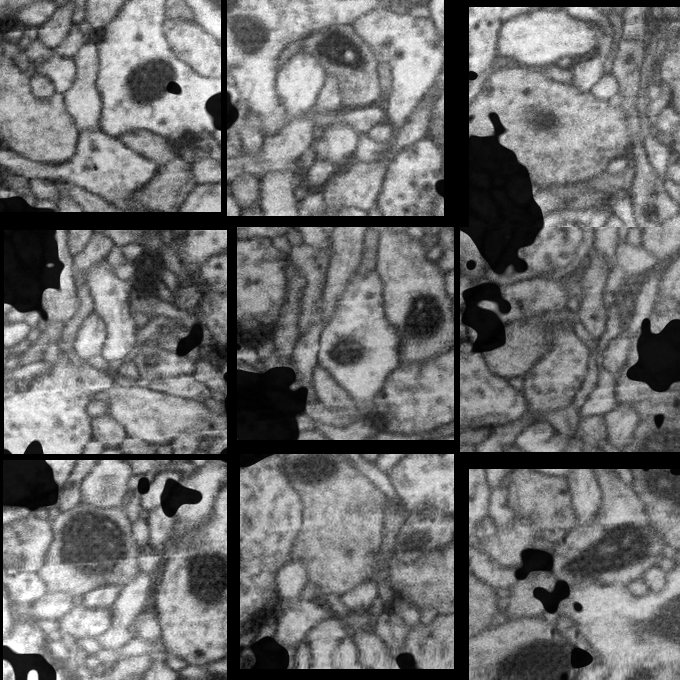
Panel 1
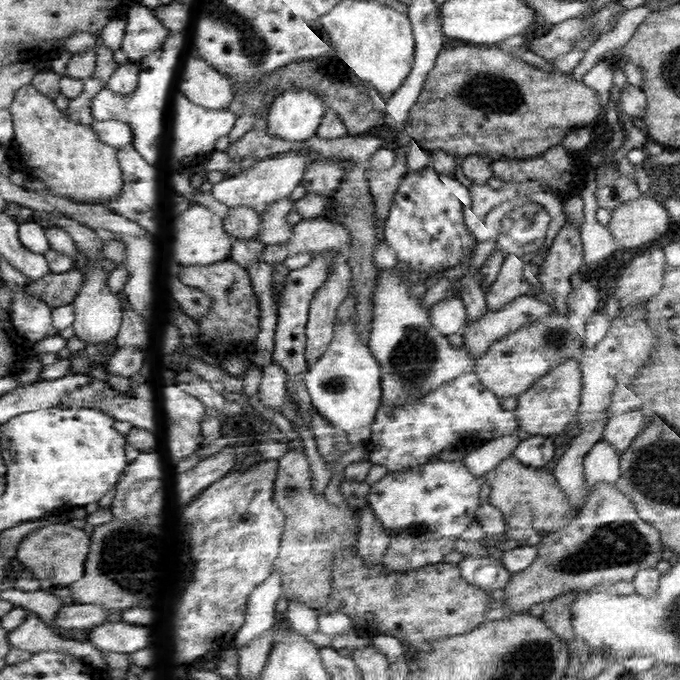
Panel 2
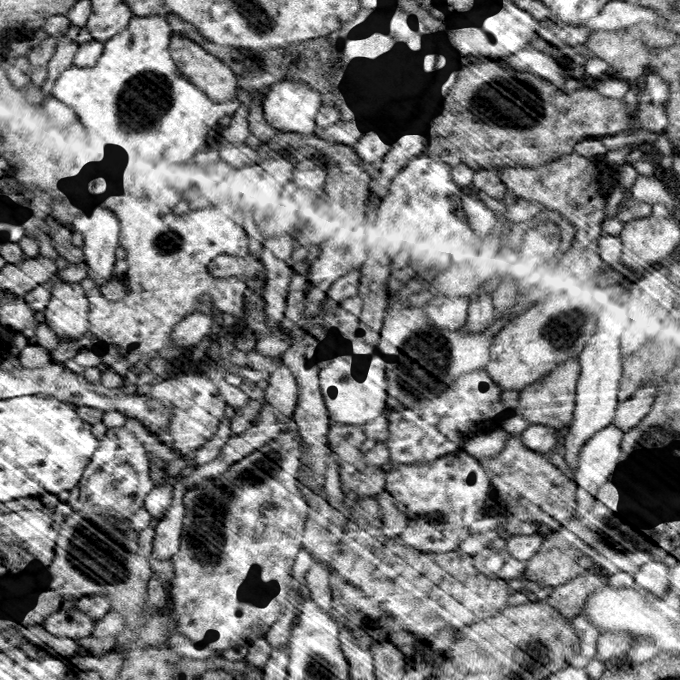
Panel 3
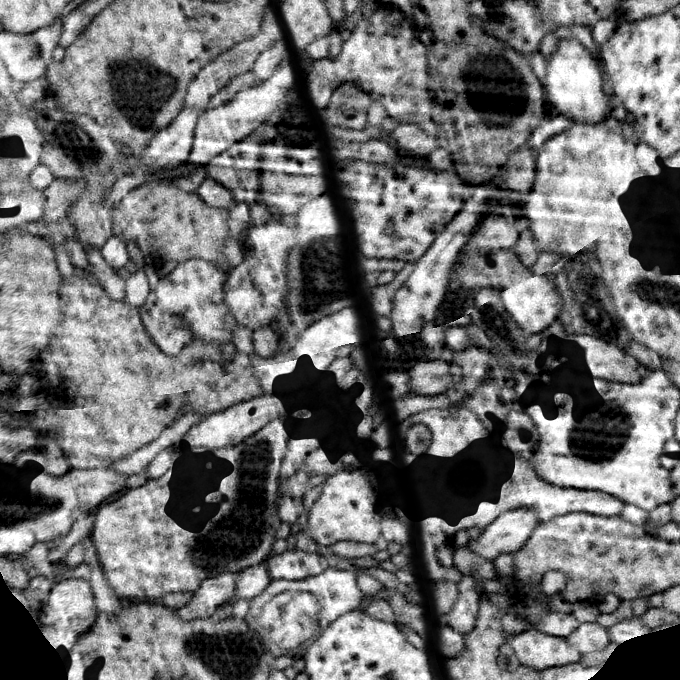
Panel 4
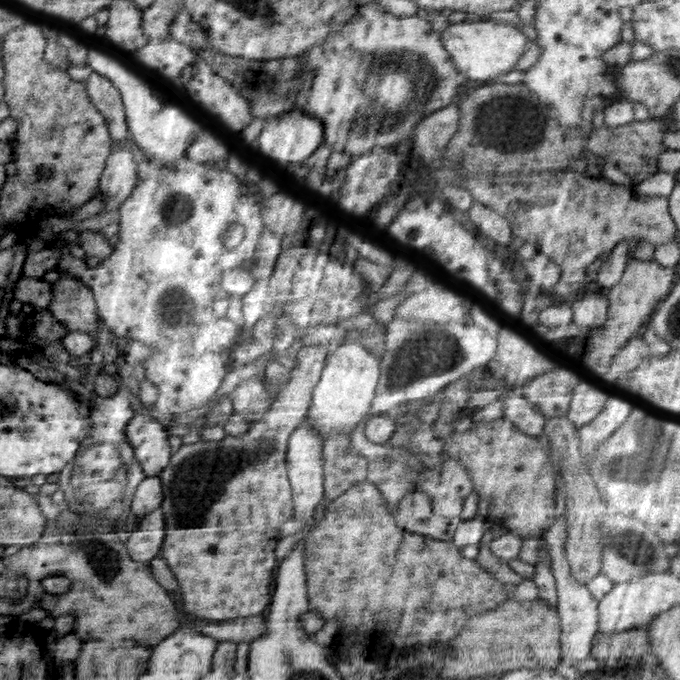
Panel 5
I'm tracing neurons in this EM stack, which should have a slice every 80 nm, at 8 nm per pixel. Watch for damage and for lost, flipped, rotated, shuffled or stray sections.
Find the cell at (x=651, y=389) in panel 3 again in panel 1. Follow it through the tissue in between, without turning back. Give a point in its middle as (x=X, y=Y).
(x=621, y=421)

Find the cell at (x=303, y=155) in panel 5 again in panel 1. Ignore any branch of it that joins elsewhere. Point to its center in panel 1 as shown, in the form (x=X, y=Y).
(x=299, y=83)

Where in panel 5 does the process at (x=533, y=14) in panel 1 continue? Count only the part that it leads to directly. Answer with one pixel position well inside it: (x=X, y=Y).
(x=483, y=51)

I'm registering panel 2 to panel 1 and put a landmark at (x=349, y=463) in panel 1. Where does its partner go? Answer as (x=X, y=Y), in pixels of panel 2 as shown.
(x=330, y=488)

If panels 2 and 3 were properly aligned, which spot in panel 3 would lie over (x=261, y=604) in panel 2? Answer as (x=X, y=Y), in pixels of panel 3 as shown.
(x=290, y=595)

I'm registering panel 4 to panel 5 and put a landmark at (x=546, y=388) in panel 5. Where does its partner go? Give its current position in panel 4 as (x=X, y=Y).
(x=242, y=170)

